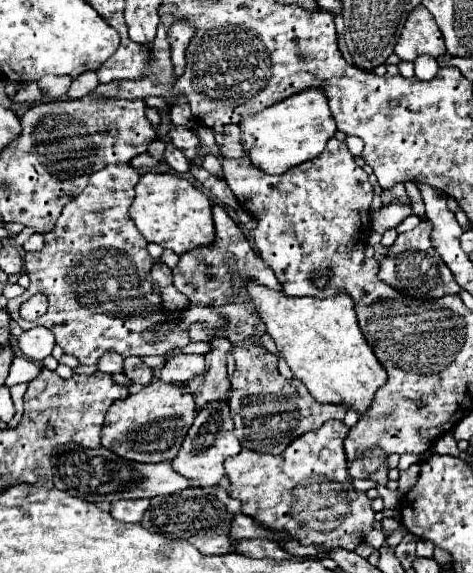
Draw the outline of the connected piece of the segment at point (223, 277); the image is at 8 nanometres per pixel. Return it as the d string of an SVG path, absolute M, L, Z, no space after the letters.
M214 205L214 223L218 229L216 241L208 247L192 249L180 257L180 263L172 269L174 287L180 293L184 293L192 303L200 303L200 301L208 303L208 305L214 303L214 307L220 307L216 303L222 303L222 299L224 299L222 295L228 295L232 291L232 277L234 275L242 275L244 283L248 283L248 279L252 279L252 281L258 281L260 285L282 291L280 281L276 279L274 271L262 263L260 255L256 255L256 251L250 247L248 239L240 231L240 227L218 205Z

